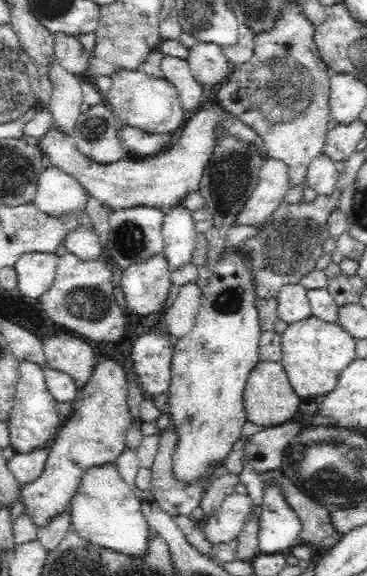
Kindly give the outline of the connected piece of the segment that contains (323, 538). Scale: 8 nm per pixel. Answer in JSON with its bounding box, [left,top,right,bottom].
[264,469,344,552]

